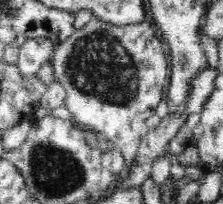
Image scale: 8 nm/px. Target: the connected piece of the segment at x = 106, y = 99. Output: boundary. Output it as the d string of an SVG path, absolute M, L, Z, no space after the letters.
M97 17L77 30L54 48L51 60L53 79L65 90L65 106L72 114L72 120L89 134L106 139L116 146L125 159L124 170L127 175L119 184L119 188L141 187L149 175L148 166L136 160L142 138L150 131L145 121L153 116L157 104L164 98L169 84L170 59L161 42L162 36L150 18L141 24L117 26Z

